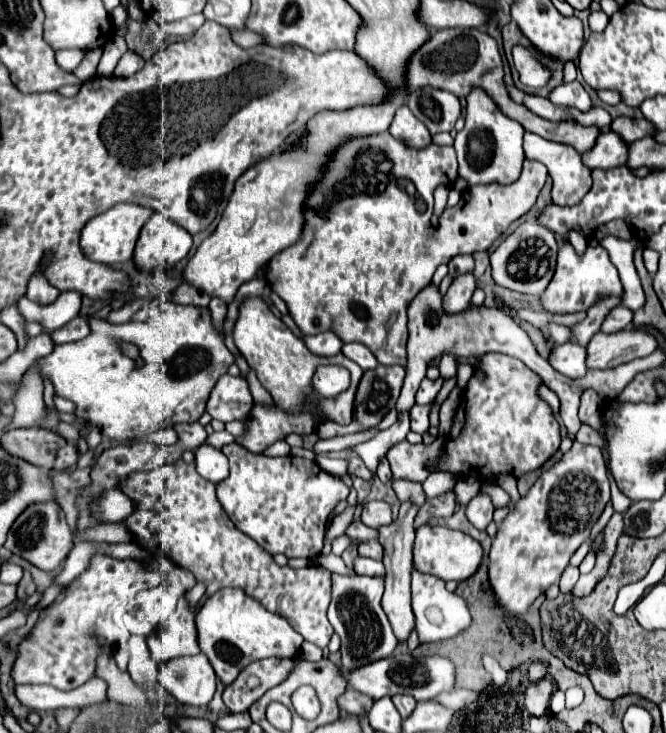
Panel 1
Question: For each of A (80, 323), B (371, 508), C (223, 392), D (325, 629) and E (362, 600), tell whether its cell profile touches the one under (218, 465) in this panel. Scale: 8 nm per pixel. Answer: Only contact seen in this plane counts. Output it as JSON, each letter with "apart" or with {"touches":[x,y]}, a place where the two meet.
{"A":"apart","B":"apart","C":"apart","D":{"touches":[201,475]},"E":"apart"}

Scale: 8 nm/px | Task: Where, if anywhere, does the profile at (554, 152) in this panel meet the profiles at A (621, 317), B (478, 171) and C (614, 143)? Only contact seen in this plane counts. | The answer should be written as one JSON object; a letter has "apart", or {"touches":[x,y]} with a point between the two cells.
{"A":"apart","B":{"touches":[522,145]},"C":{"touches":[585,164]}}

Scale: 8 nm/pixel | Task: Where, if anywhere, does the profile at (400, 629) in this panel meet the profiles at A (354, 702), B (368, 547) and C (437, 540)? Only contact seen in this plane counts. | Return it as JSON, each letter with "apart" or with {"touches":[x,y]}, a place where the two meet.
{"A":"apart","B":{"touches":[382,549]},"C":{"touches":[412,547]}}

